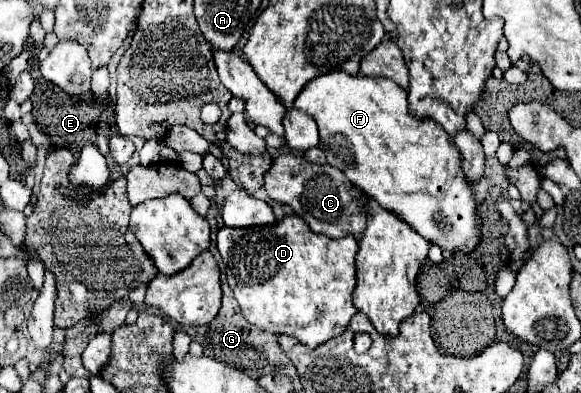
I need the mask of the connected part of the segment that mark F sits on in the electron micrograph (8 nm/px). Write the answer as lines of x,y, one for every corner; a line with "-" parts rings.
334,71
314,77
302,93
298,93
294,107
314,117
320,129
320,149
326,153
330,165
344,171
344,175
374,197
384,209
390,209
414,227
422,237
448,251
472,251
480,241
480,219
476,217
474,191
462,177
458,167
458,149
448,141
448,133
434,121
414,121
408,115
406,91
384,77
350,75

